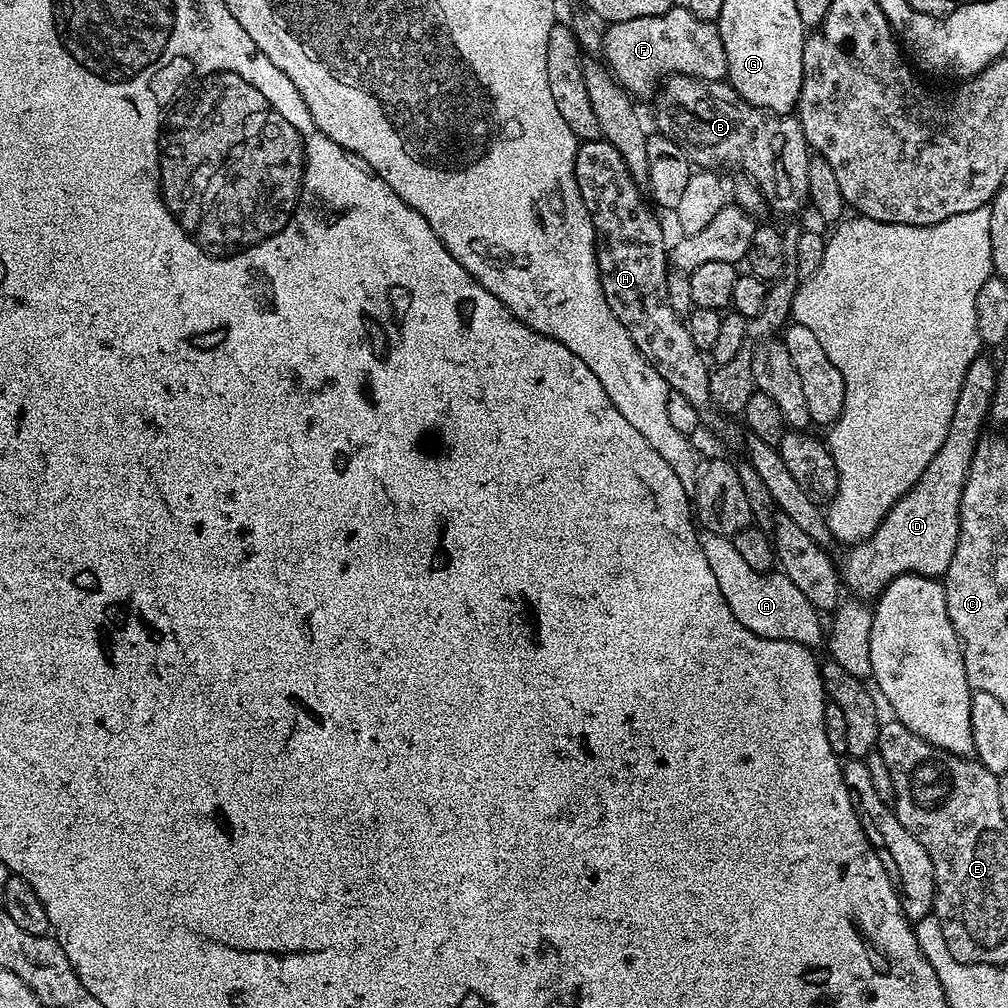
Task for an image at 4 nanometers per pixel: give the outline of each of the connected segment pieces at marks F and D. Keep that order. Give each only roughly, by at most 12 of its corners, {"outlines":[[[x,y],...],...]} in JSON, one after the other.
{"outlines":[[[675,6],[609,23],[616,82],[651,97],[673,74],[724,80],[719,27]],[[970,362],[942,450],[838,564],[853,597],[943,577],[997,365]]]}

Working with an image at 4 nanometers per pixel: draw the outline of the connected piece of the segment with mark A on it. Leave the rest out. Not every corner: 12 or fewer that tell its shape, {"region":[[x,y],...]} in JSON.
{"region":[[699,537],[719,592],[759,637],[811,648],[819,609],[783,572],[751,569],[731,537]]}

